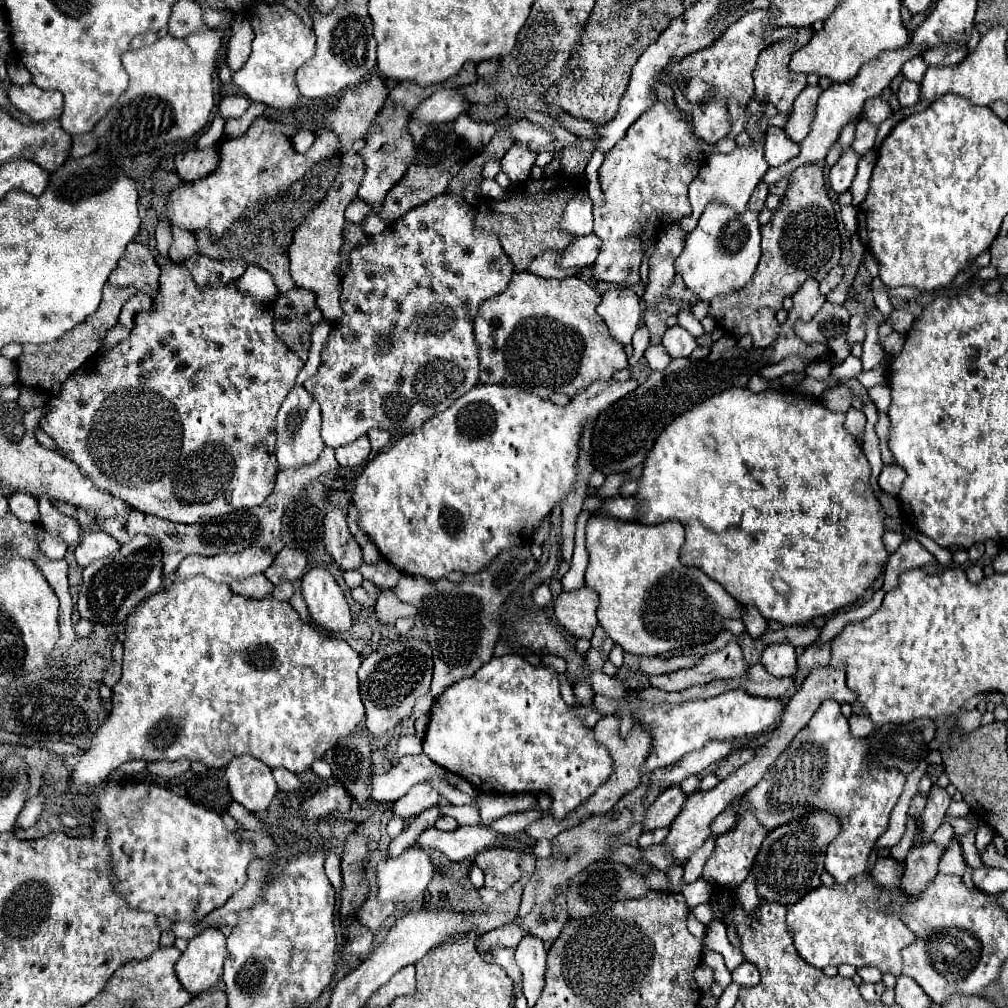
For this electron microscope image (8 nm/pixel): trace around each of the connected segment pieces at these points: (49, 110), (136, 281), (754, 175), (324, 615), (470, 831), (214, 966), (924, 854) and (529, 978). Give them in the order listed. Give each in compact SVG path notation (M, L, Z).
M28 83L28 85L12 85L8 97L16 109L26 113L34 121L58 119L62 115L64 97L60 91L44 91Z
M130 241L122 261L112 271L108 281L110 285L136 287L138 291L144 291L150 297L156 297L160 287L158 277L160 277L160 267L154 261L150 249L144 243Z
M758 131L758 133L752 135L752 147L736 147L728 155L724 155L724 153L712 153L706 159L706 165L696 175L696 179L690 183L688 199L690 199L690 205L692 205L692 213L686 215L686 217L682 217L676 225L682 229L682 233L694 231L696 225L698 225L698 217L702 215L702 211L706 209L706 205L712 203L712 201L728 205L728 207L732 207L736 211L744 211L746 203L748 203L748 199L752 195L752 191L762 181L766 169L768 169L768 163L764 161L764 153L762 153L762 131Z
M322 567L310 569L302 577L302 595L306 599L312 621L332 633L352 629L350 607L336 579Z
M436 827L424 829L414 847L430 847L442 851L452 861L464 861L466 857L474 857L488 847L512 847L512 843L488 827L458 827L454 831L440 831Z
M208 927L188 941L186 951L176 961L174 969L178 981L192 997L208 991L218 983L226 957L228 951L224 933L220 929Z
M926 843L926 845L914 845L904 859L906 871L902 885L908 893L920 893L934 877L938 871L938 861L942 857L942 849L936 843Z
M534 935L522 937L522 941L516 947L516 963L522 969L522 985L524 985L524 997L528 999L528 1007L536 1003L540 997L540 989L544 985L544 971L546 971L546 949L542 945L542 939Z

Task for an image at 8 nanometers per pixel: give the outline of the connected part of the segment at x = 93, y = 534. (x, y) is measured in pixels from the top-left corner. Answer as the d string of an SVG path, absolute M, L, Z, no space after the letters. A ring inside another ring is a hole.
M90 531L90 533L84 533L74 555L76 555L76 561L82 567L86 567L96 559L104 559L112 555L116 549L120 549L120 543L114 537L110 537L104 531Z

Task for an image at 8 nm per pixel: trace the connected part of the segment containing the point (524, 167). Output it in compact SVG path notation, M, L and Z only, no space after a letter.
M512 145L500 163L502 171L510 177L510 181L518 185L520 181L526 181L526 177L530 177L534 159L536 153L532 153L532 149L528 149L526 145Z

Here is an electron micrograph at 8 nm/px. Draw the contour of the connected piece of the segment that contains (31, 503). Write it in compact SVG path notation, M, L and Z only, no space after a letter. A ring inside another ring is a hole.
M12 493L8 497L8 509L20 519L20 521L38 521L38 501L36 497L28 493Z

